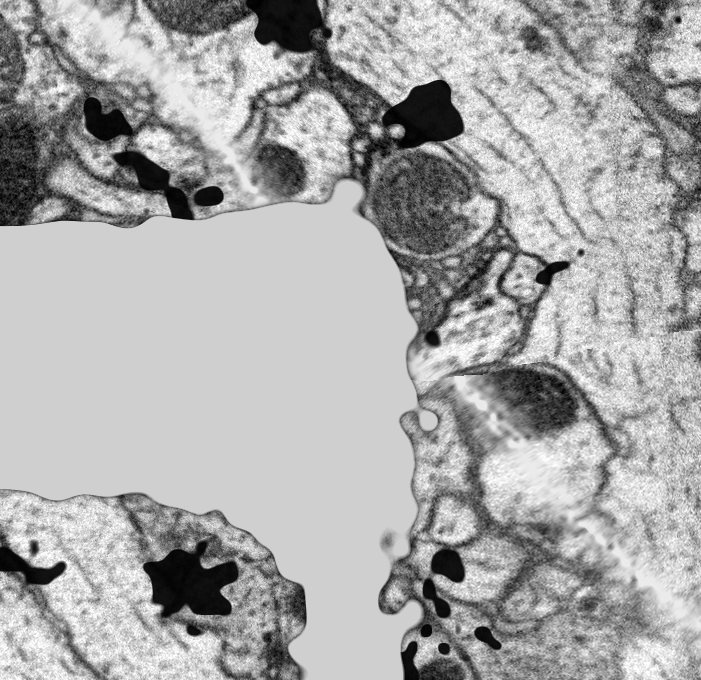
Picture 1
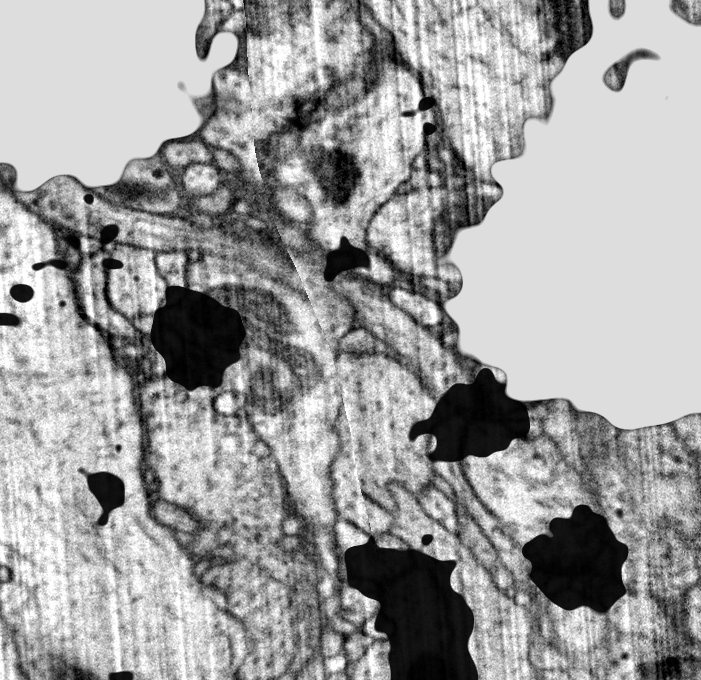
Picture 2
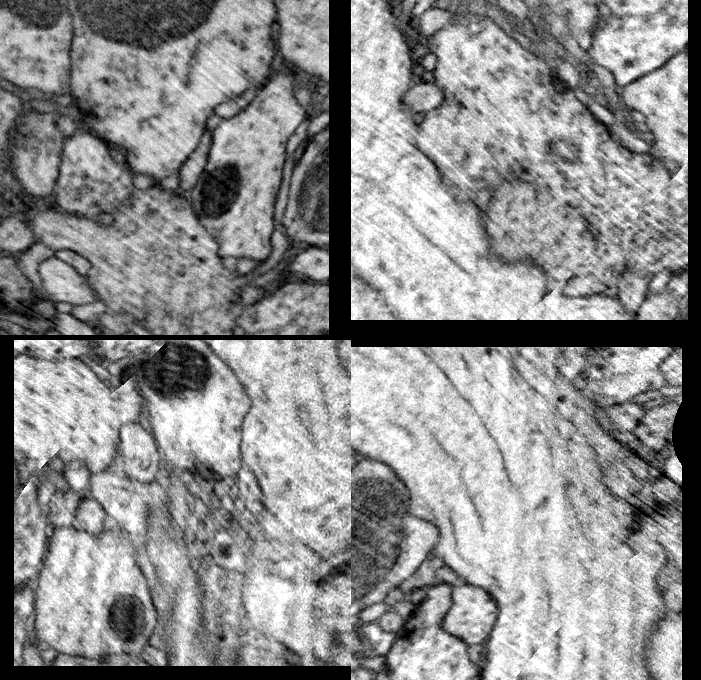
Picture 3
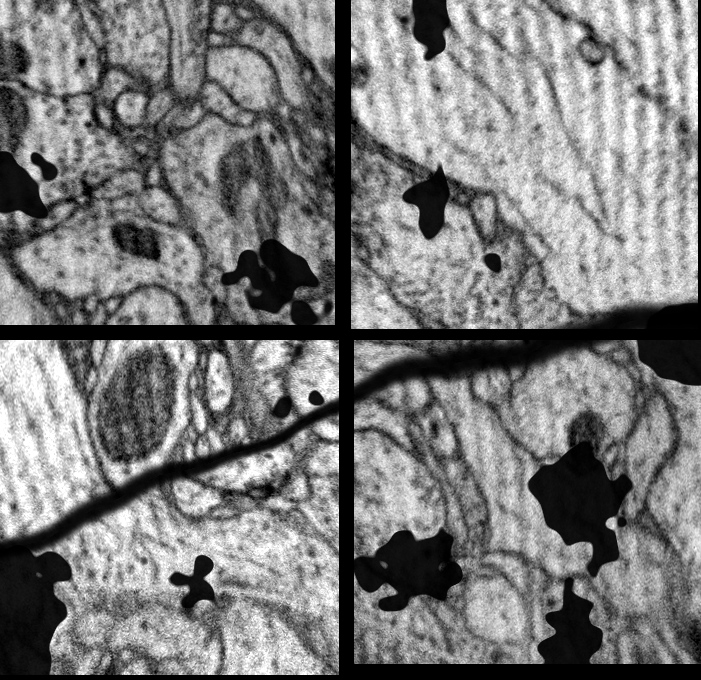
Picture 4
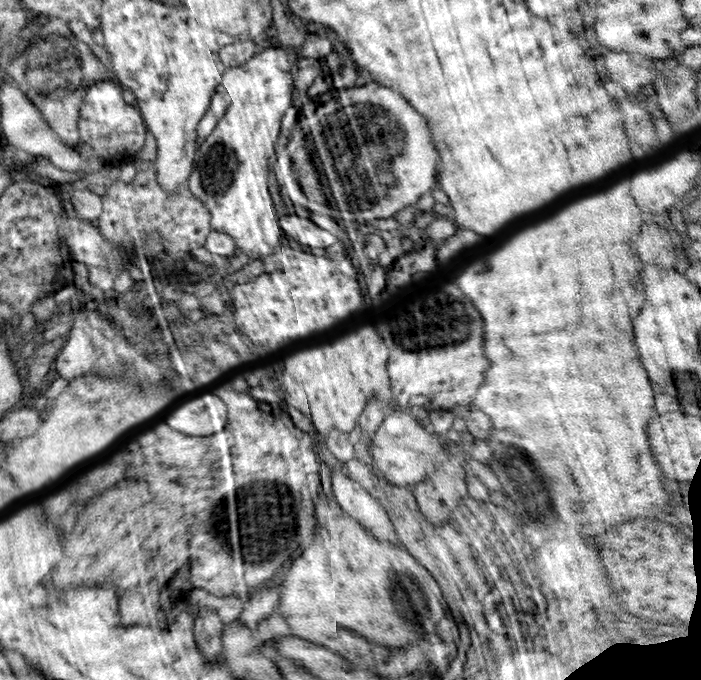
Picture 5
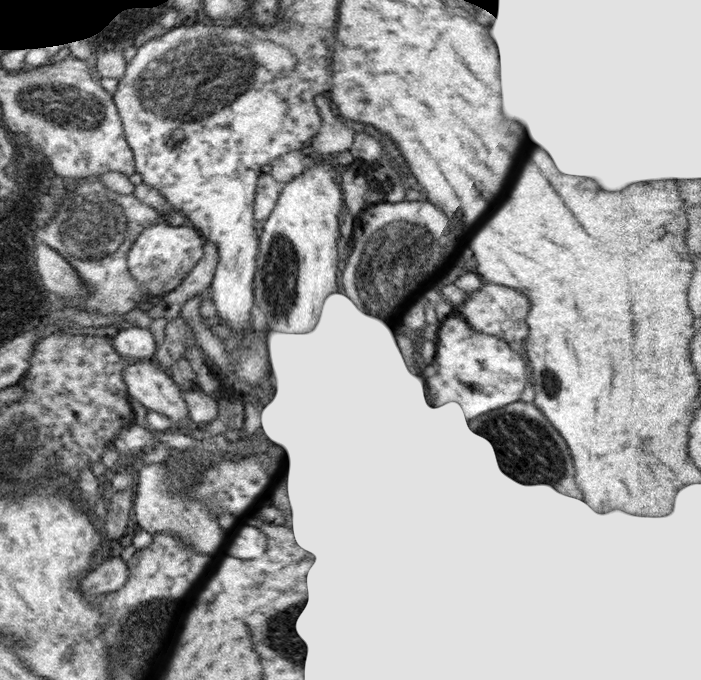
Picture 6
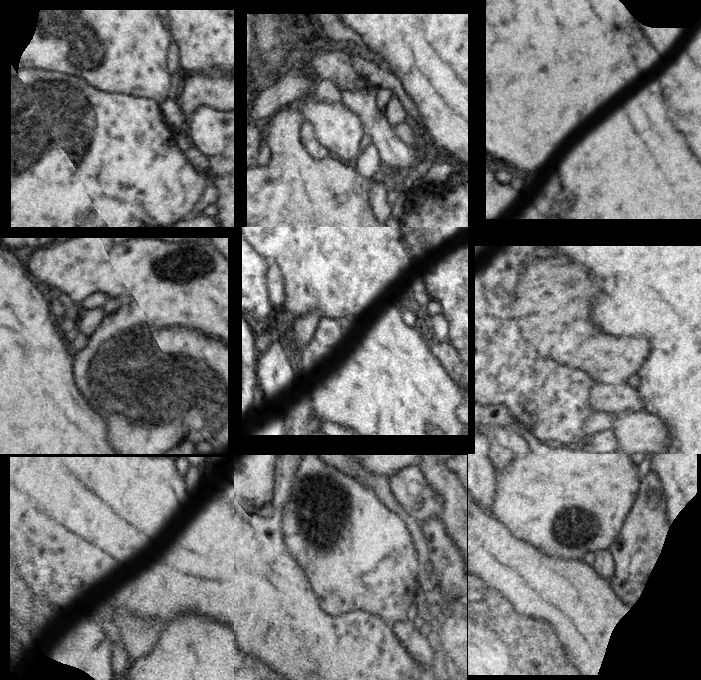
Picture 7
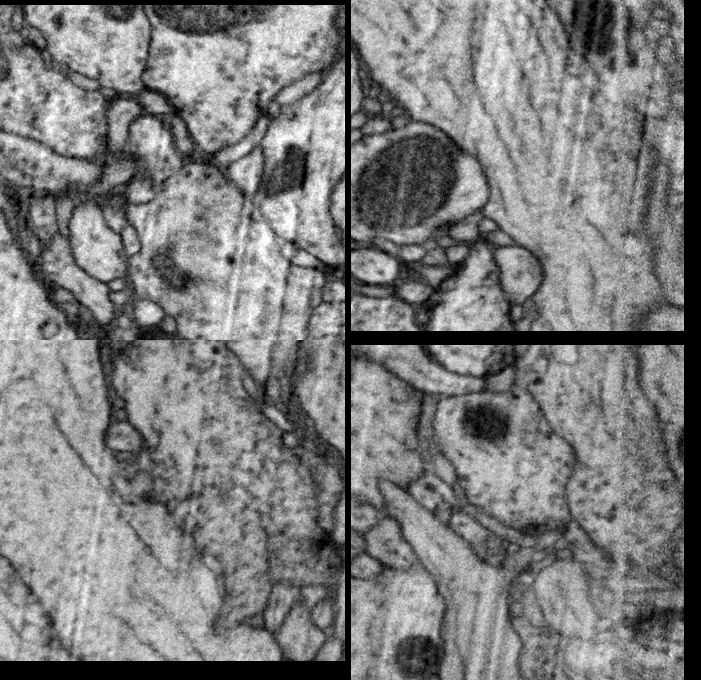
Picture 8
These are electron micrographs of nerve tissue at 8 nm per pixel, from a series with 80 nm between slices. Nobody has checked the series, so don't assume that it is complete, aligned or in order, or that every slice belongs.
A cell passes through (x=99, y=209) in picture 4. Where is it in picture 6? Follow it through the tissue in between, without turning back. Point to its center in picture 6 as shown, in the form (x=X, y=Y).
(x=298, y=278)

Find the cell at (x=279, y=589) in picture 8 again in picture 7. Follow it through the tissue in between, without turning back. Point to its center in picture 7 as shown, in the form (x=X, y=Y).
(x=612, y=400)

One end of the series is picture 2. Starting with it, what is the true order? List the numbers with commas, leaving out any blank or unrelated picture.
2, 4, 8, 7, 3, 1, 5, 6

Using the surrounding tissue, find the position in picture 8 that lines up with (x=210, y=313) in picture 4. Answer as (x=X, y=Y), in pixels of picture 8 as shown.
(x=328, y=254)

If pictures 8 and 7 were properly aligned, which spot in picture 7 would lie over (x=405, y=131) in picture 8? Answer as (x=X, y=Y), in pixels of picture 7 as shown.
(x=91, y=353)

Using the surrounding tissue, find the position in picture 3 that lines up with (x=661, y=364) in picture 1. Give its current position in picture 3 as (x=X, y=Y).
(x=612, y=677)

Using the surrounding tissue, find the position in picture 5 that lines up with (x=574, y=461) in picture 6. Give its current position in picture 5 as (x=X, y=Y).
(x=484, y=335)

